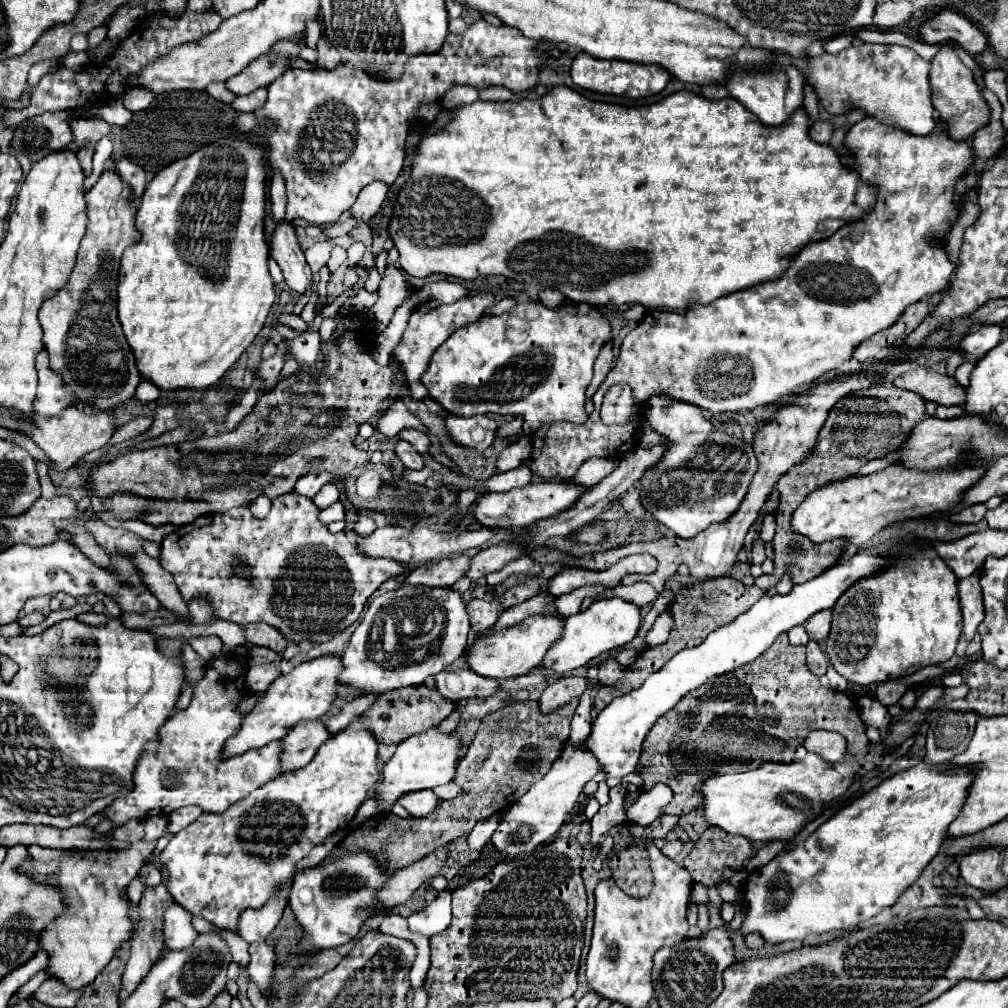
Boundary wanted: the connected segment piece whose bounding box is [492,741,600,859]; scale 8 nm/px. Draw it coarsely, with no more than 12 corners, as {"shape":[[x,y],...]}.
{"shape":[[568,741],[492,843],[516,859],[570,819],[600,761]]}

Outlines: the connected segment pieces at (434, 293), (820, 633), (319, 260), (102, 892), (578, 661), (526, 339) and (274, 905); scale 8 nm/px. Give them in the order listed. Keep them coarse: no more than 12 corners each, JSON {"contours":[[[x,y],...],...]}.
{"contours":[[[454,281],[428,283],[422,301],[452,303],[470,291]],[[824,609],[804,623],[812,641],[824,641],[830,633],[832,611]],[[332,239],[315,243],[305,252],[313,274],[326,265]],[[154,843],[22,865],[68,911],[40,937],[80,989],[130,941],[122,897]],[[594,601],[566,619],[544,667],[566,673],[632,641],[642,607]],[[596,307],[456,329],[420,383],[450,415],[584,423]],[[288,899],[238,915],[236,933],[246,943],[264,941]]]}

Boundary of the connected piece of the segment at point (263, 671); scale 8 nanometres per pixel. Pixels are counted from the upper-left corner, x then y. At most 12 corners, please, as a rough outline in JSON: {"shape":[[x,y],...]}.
{"shape":[[278,663],[250,665],[248,689],[264,693],[280,673]]}

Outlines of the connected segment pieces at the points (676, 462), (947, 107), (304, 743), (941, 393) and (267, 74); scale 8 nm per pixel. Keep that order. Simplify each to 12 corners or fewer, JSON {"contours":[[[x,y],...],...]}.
{"contours":[[[652,395],[668,457],[638,483],[684,539],[728,521],[758,471],[752,445],[700,407]],[[956,45],[930,61],[932,105],[954,139],[988,123],[972,71]],[[300,721],[282,739],[282,771],[312,761],[332,735],[324,721]],[[914,369],[894,385],[940,405],[966,403],[954,377]],[[264,55],[228,79],[236,95],[248,95],[282,77],[294,57]]]}

